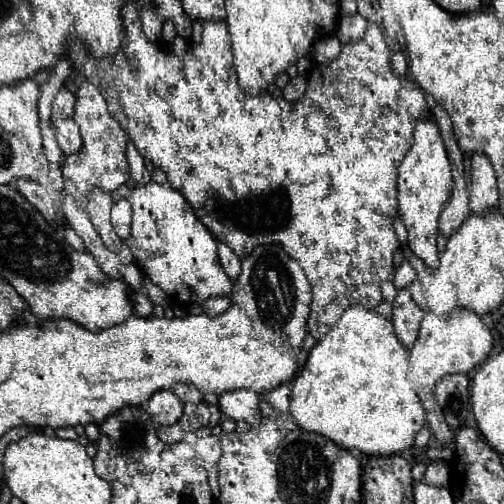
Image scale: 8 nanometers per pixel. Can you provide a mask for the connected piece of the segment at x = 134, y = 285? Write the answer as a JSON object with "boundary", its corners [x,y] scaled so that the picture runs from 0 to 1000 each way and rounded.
{"boundary":[[[266,522],[242,526],[240,544],[262,575],[274,579],[282,569],[282,548],[278,534]]]}

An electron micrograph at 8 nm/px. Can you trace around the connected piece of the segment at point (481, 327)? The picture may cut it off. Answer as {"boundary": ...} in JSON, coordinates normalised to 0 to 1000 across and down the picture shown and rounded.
{"boundary":[[[905,611],[889,627],[865,627],[845,615],[841,635],[833,643],[829,675],[813,702],[813,758],[825,770],[857,774],[857,766],[885,742],[897,738],[929,738],[948,718],[956,718],[976,694],[976,663],[968,647],[956,639],[952,623],[933,611]]]}

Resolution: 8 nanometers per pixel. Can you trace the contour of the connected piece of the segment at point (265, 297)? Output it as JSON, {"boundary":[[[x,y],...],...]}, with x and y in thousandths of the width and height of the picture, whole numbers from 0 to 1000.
{"boundary":[[[508,488],[480,516],[480,544],[464,560],[460,591],[464,603],[488,615],[492,631],[504,643],[524,643],[528,651],[548,659],[548,667],[556,667],[556,683],[567,683],[567,690],[575,694],[595,694],[619,607],[619,563],[611,560],[599,528],[583,512],[575,512],[560,488]]]}

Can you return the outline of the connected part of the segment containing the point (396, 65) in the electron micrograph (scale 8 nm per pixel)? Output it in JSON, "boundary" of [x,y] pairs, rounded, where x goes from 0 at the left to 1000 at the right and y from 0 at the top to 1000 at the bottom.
{"boundary":[[[786,103],[778,111],[778,135],[782,135],[782,143],[790,151],[806,151],[810,147],[810,119],[806,119],[806,111],[798,103]]]}

